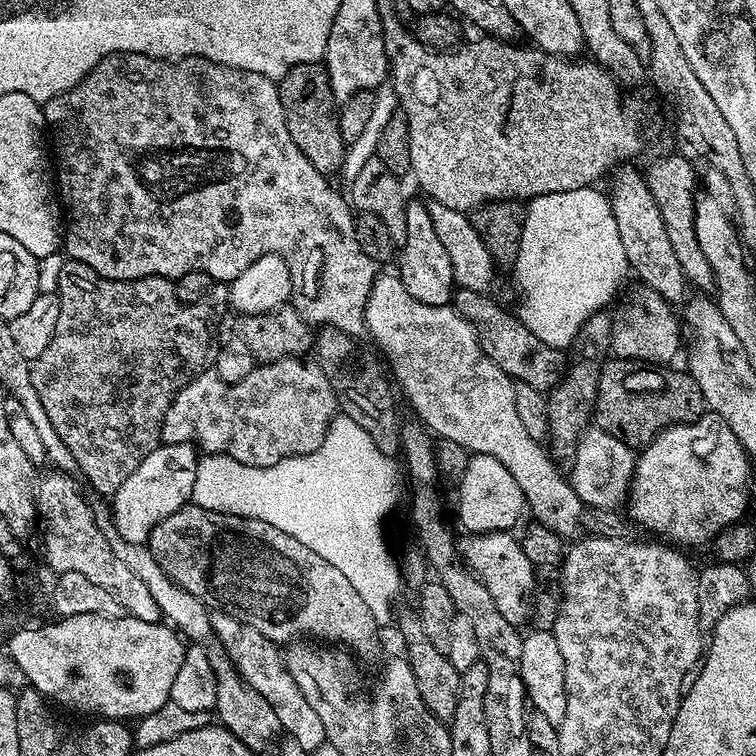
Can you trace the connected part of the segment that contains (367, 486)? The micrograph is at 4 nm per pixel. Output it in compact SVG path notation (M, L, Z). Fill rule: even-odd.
M338 414L330 422L326 438L322 438L322 442L316 450L310 450L310 454L302 454L301 456L287 456L285 460L274 466L255 468L249 464L238 462L229 456L201 455L197 466L197 477L194 479L191 503L214 512L228 513L232 516L242 516L250 519L261 519L262 522L268 522L275 529L279 529L282 534L288 534L291 538L297 539L298 542L305 543L308 549L314 550L314 554L318 554L318 558L326 558L326 562L330 562L330 566L335 566L340 573L346 574L350 586L354 586L354 590L358 590L358 595L362 597L362 602L366 602L366 606L370 606L372 617L376 619L377 625L384 626L388 619L388 623L393 619L394 608L392 612L392 603L395 602L400 588L402 589L400 566L397 557L392 557L392 552L388 549L387 542L384 541L383 528L384 519L395 510L396 503L400 500L400 472L402 476L402 468L399 463L396 465L396 462L393 457L388 456L382 450L378 450L378 446L374 446L374 438L370 438L370 434L366 434L366 430L362 430L362 426L358 426L358 422L354 422L354 418L350 418L346 414Z

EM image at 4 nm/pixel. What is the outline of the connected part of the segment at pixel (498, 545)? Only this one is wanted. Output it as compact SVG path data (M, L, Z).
M511 531L506 532L477 532L465 535L459 541L458 548L468 569L476 575L486 590L502 610L506 622L517 626L529 623L534 612L534 597L536 594L536 569L533 568L530 558L522 550L519 539Z

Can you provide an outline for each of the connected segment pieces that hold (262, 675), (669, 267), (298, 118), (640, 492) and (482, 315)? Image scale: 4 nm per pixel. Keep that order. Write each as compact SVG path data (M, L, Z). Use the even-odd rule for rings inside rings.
M217 611L212 617L212 630L219 647L227 652L232 660L232 665L240 671L240 677L246 681L270 706L274 706L274 714L278 714L278 722L281 729L302 746L309 754L315 753L319 744L325 743L322 721L318 713L306 702L302 690L298 690L298 682L290 676L290 670L284 665L281 649L271 640L268 640L254 626L243 624L238 618L234 618L228 612Z
M626 164L613 171L612 192L609 195L609 204L618 225L619 241L622 242L628 265L634 274L636 272L640 276L649 291L657 293L670 304L681 303L687 297L687 277L681 270L668 230L664 226L664 216L654 201L647 179L641 171L638 173L630 167Z
M320 62L299 64L290 69L285 76L280 77L278 87L286 126L298 150L302 150L306 158L310 158L310 162L319 172L339 173L343 166L346 145L338 130L336 121L338 112L334 107L332 87L328 81L328 69Z
M705 414L692 424L674 424L672 427L665 428L663 432L660 432L652 439L650 444L645 444L643 448L639 449L636 456L636 475L632 478L632 486L626 501L626 509L628 508L629 516L627 519L633 525L636 523L638 527L645 528L648 532L653 532L656 535L653 537L663 538L676 546L684 546L680 544L704 543L704 545L707 545L715 540L723 528L729 528L731 524L741 523L745 519L744 511L748 508L748 467L750 467L750 461L747 452L744 451L744 447L738 442L734 430L730 430L730 426L726 426L726 422L720 416Z
M457 287L454 292L454 307L472 325L484 353L507 376L511 376L513 381L534 386L534 390L539 392L545 394L551 392L566 371L565 353L561 349L538 342L538 338L534 338L534 334L526 330L526 326L515 311L507 312L490 297L491 295L483 292Z

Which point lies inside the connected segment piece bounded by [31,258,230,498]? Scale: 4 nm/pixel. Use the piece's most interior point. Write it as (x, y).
(122, 349)

